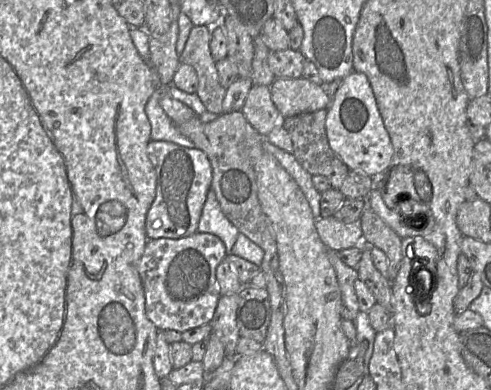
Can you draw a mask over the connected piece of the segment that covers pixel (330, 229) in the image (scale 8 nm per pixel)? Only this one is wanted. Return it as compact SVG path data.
M333 216L322 217L315 220L315 229L329 250L349 249L363 242L363 232L358 222L344 223Z

